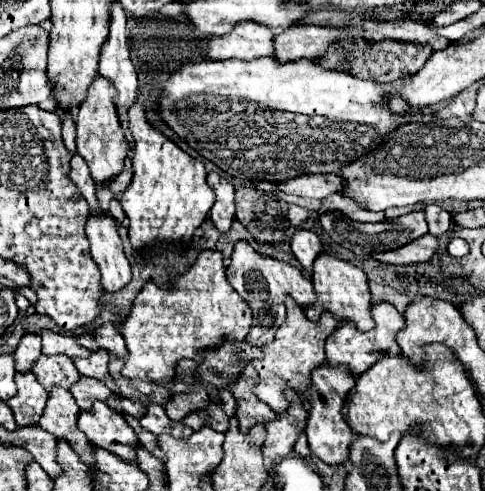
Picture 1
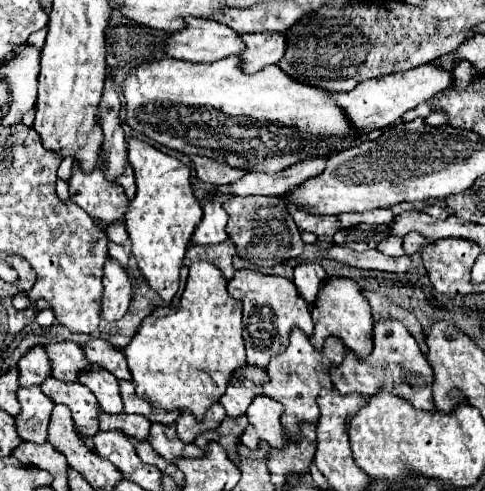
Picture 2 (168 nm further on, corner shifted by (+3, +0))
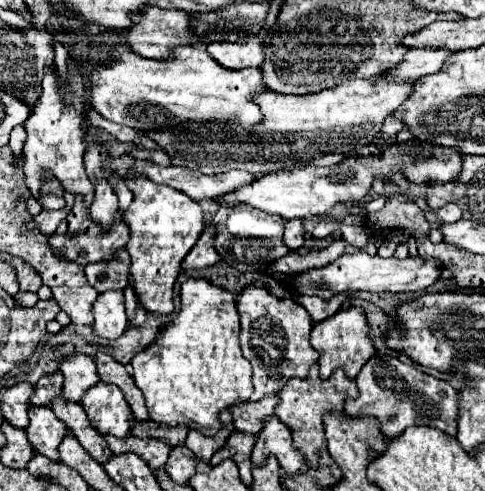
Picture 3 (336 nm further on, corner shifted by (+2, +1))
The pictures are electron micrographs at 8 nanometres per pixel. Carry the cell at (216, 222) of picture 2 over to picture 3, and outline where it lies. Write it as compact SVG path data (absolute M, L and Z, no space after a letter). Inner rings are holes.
M206 226L196 246L190 250L190 254L182 260L182 270L204 270L208 266L214 266L220 256L214 250L214 226Z

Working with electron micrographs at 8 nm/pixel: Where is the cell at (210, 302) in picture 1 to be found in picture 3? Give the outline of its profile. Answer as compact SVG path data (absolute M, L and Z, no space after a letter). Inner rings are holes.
M186 280L182 284L182 310L178 314L178 324L172 324L162 330L152 346L136 354L132 360L132 378L142 390L150 418L156 424L178 426L184 424L192 430L202 432L204 436L214 436L220 428L218 414L234 404L250 400L252 388L252 368L250 362L242 356L238 334L240 334L240 316L236 310L234 296L224 288L210 284L208 280Z

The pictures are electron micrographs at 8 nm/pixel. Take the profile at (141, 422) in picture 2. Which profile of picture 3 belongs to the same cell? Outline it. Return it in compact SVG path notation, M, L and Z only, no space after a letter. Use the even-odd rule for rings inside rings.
M106 436L108 446L114 454L122 452L134 452L146 460L146 464L152 468L154 474L166 472L166 460L170 454L170 446L166 446L160 440L140 440L136 436L128 436L126 440L120 440L116 436Z

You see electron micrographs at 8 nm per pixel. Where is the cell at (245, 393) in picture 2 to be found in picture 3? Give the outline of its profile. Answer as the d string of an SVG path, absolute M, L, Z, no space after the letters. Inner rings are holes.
M266 396L260 402L242 402L232 406L230 412L236 430L250 432L256 436L262 430L262 420L266 420L266 416L274 416L276 406L278 406L278 396Z

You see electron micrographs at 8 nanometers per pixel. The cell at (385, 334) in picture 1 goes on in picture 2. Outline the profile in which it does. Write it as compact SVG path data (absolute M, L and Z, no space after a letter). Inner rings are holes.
M381 319L375 323L375 327L373 327L373 351L369 357L359 359L355 353L349 353L349 349L347 349L343 363L333 365L329 369L329 373L331 373L333 387L339 393L361 393L361 395L369 397L379 387L383 387L385 391L411 401L417 409L435 411L433 397L431 397L433 371L431 371L425 355L421 353L417 341L413 339L413 335L397 319Z

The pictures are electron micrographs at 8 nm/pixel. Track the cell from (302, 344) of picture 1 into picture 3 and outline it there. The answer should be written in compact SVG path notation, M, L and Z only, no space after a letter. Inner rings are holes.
M314 364L310 368L308 378L304 378L304 380L300 380L300 378L288 380L288 384L282 388L282 392L278 396L280 396L280 404L276 408L276 416L284 424L288 424L288 428L292 430L294 446L304 452L304 456L308 460L308 466L318 468L318 452L326 446L324 420L322 418L324 418L326 412L344 412L346 398L358 396L356 384L352 380L348 380L342 370L336 370L330 380L320 380L318 366Z

